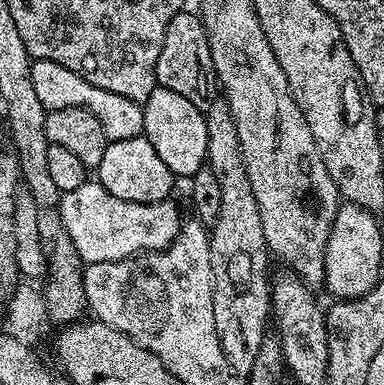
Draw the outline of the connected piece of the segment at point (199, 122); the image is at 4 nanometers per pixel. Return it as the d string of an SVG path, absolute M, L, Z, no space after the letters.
M157 87L150 91L150 99L143 105L144 131L142 136L158 151L166 167L170 167L173 178L190 179L205 168L208 159L208 132L206 131L205 110L194 107L182 95L169 89Z

